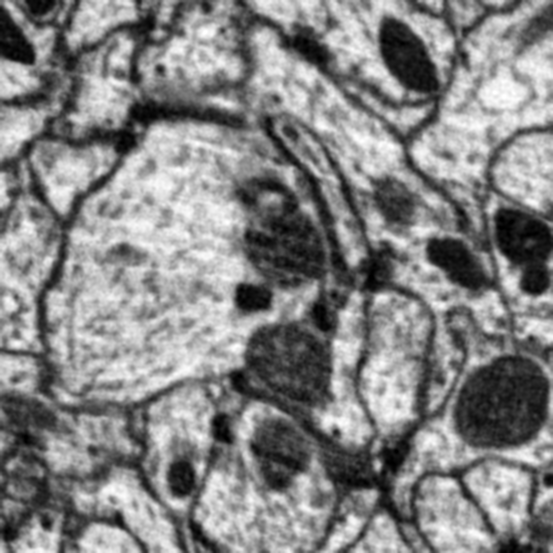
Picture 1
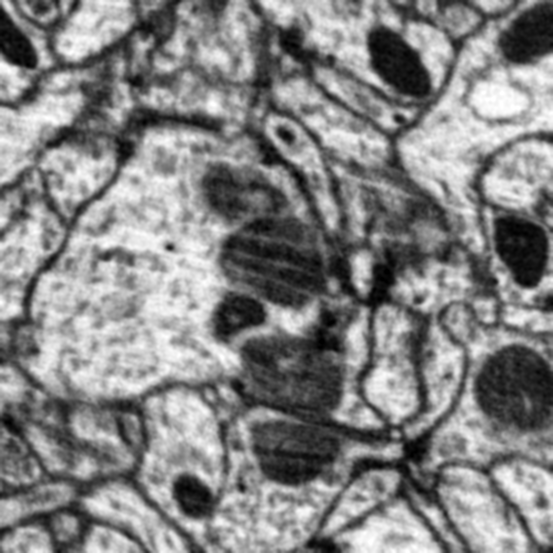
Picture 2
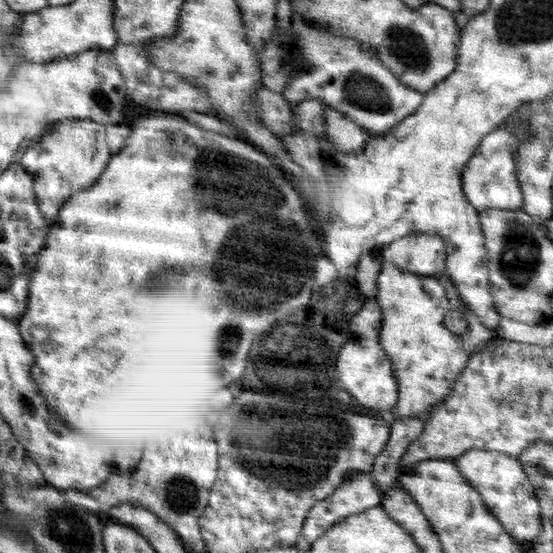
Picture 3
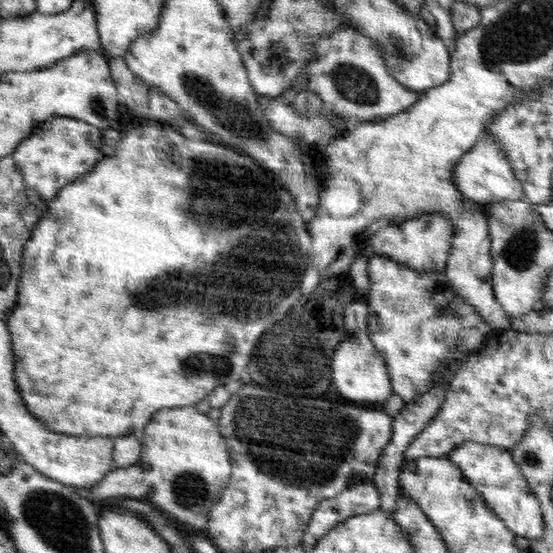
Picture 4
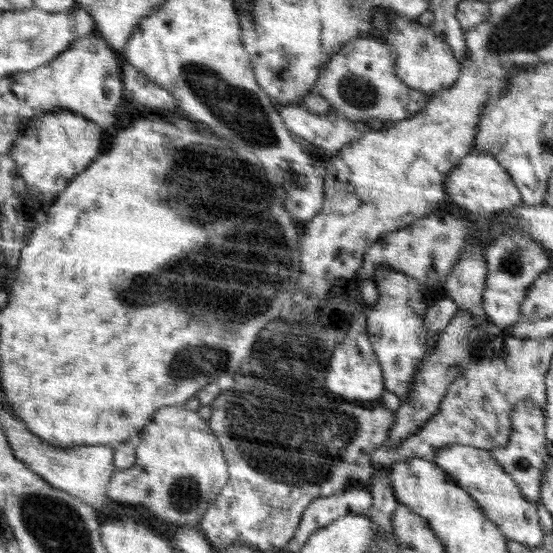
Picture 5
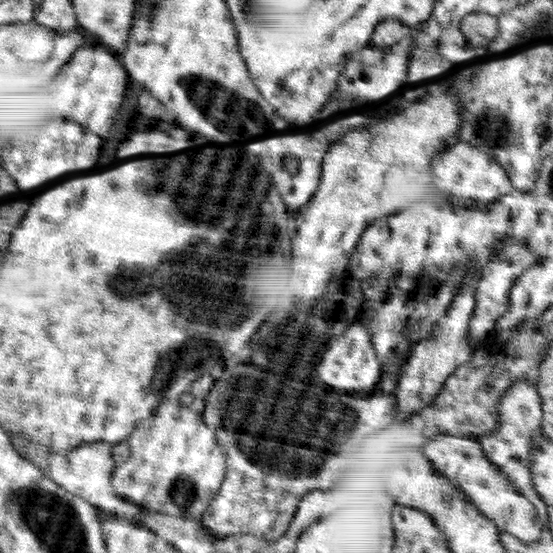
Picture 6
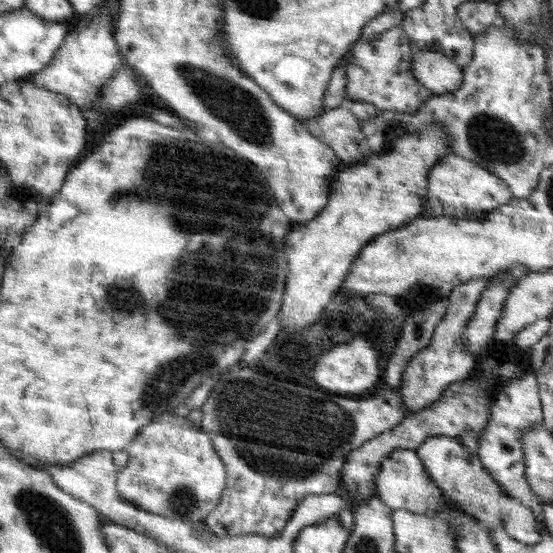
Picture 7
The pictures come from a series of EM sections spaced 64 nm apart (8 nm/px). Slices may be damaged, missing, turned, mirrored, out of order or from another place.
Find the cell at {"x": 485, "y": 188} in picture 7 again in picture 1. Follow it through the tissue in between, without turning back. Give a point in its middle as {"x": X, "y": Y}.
{"x": 545, "y": 172}

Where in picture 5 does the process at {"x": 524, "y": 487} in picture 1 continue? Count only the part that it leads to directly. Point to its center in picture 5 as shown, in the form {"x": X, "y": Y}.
{"x": 474, "y": 470}

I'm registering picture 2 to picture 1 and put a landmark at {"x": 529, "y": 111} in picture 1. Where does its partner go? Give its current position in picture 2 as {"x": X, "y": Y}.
{"x": 528, "y": 119}

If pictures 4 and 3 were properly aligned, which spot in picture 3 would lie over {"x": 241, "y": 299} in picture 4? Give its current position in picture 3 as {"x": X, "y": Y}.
{"x": 238, "y": 294}

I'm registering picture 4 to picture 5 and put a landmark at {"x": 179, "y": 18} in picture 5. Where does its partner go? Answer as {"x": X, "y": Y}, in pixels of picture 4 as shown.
{"x": 169, "y": 25}

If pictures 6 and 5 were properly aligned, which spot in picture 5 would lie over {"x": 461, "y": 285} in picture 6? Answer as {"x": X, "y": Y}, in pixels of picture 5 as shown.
{"x": 464, "y": 294}

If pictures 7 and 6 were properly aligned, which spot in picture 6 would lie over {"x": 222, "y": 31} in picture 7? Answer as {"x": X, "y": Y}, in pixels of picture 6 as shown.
{"x": 225, "y": 43}

